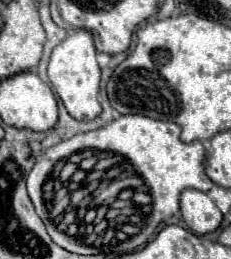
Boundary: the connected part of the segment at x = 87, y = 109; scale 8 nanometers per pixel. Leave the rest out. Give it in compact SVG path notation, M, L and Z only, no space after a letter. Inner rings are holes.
M75 30L71 32L51 54L49 60L49 80L63 100L67 112L75 120L93 120L101 114L101 104L99 104L99 80L101 80L101 70L95 60L97 52L93 46L93 36L91 32L85 30Z

